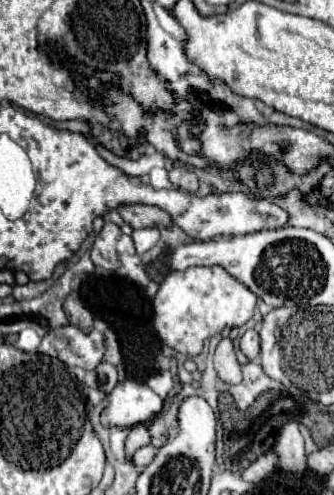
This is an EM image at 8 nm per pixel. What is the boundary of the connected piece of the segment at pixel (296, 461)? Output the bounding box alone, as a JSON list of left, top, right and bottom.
[275,421,307,471]

